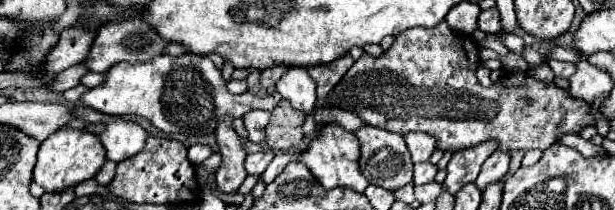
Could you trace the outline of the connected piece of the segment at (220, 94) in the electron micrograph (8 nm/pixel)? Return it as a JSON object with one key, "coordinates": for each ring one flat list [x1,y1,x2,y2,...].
{"coordinates":[[182,54,182,56,156,56,148,62,118,62,114,66,110,66,104,72,104,84,100,88,90,88,88,92,82,94,80,102,88,108,94,108,98,112,104,114,136,114,142,116,146,120,152,122,152,126,156,126,158,130,166,132,166,134,174,134,174,132,186,132,188,136,202,136,202,134,212,134,216,120,220,116,234,116,234,118,242,118,246,112,250,110,268,110,272,112,278,102,282,100,282,96,278,92,274,92,272,96,264,96,258,98,250,92,244,92,240,96,234,96,226,90,226,82,220,74,220,70,212,64,210,58,206,56,198,56,198,54]]}

